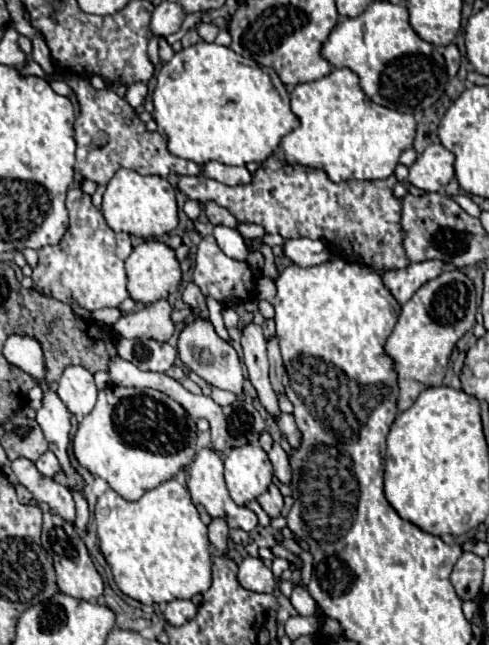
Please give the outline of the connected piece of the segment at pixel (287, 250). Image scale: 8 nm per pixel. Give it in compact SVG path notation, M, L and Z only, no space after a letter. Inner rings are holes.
M291 238L283 244L283 254L293 260L297 266L315 266L319 262L327 262L333 258L331 250L325 242L311 238Z

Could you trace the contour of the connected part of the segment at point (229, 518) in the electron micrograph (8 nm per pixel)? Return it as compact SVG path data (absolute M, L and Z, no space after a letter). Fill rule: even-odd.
M203 448L203 450L197 452L195 462L193 462L193 466L191 466L191 480L189 480L187 488L189 488L191 500L193 500L195 504L201 504L201 506L207 510L207 514L209 514L211 518L223 518L231 530L233 530L233 528L241 528L241 530L245 530L245 532L251 532L251 530L257 526L257 516L255 516L255 512L251 512L249 508L241 508L241 506L237 506L237 504L231 500L224 479L224 463L223 460L217 456L215 450Z

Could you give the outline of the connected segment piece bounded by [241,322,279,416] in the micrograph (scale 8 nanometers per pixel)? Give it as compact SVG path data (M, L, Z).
M249 322L243 332L241 332L241 346L245 352L245 366L247 372L251 376L253 386L257 388L259 394L259 402L261 406L267 410L269 416L279 414L279 406L277 406L277 396L273 392L273 386L269 382L269 362L267 362L267 350L265 350L265 336L259 324Z

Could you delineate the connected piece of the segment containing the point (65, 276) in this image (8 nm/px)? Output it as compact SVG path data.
M69 188L65 206L69 214L69 228L57 244L43 246L39 250L39 262L31 274L33 288L39 294L65 304L75 302L91 312L107 306L119 306L129 296L125 260L131 254L131 236L125 232L113 232L103 214L93 206L91 196L81 188Z

